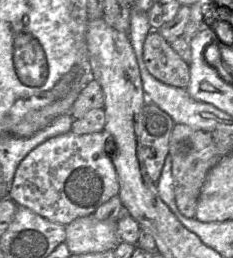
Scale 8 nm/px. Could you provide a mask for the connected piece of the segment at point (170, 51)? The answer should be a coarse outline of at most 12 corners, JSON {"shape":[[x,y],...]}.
{"shape":[[151,30],[144,63],[159,81],[186,88],[189,64]]}

